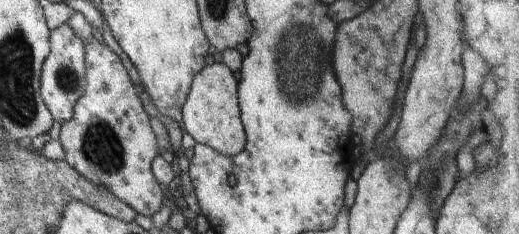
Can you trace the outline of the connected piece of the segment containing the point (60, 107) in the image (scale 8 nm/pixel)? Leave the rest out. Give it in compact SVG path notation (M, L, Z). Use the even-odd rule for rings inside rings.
M65 23L50 31L50 52L43 62L40 75L40 95L55 121L58 123L71 121L75 104L85 93L85 85L87 85L85 45Z

